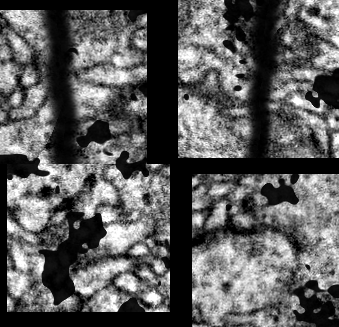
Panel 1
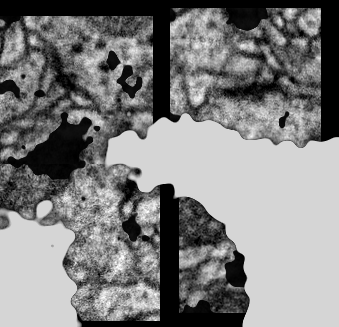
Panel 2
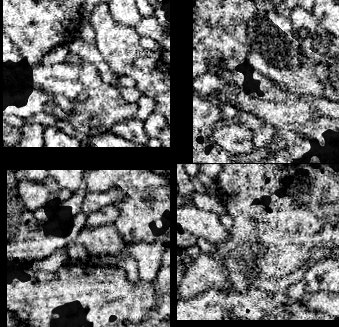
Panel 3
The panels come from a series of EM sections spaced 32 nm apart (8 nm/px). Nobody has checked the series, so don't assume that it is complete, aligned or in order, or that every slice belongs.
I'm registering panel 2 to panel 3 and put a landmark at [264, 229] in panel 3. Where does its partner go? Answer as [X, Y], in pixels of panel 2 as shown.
[88, 218]

